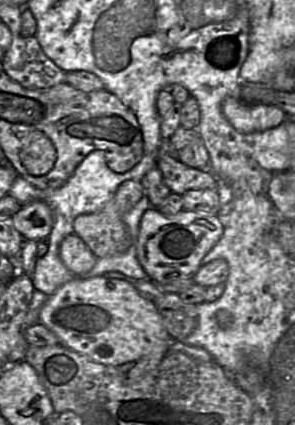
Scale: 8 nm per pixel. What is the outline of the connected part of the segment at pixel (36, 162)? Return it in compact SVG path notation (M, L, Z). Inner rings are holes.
M35 130L23 138L20 157L31 175L41 176L53 168L57 153L50 138L42 131Z

